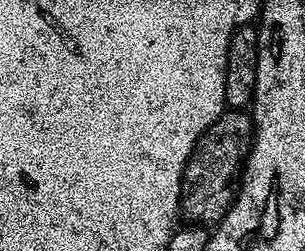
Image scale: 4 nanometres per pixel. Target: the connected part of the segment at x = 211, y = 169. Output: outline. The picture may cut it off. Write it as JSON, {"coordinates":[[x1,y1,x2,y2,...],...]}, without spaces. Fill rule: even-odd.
{"coordinates":[[224,109,209,129,202,134,193,148,183,173,181,214,191,224,217,224,227,215,237,193,237,179,255,137,255,123,250,113]]}

